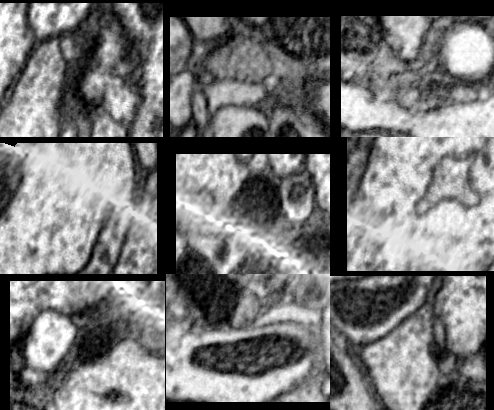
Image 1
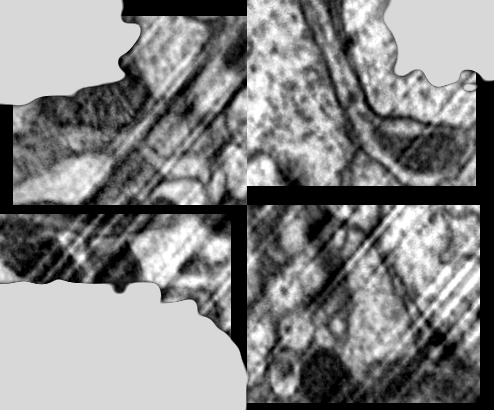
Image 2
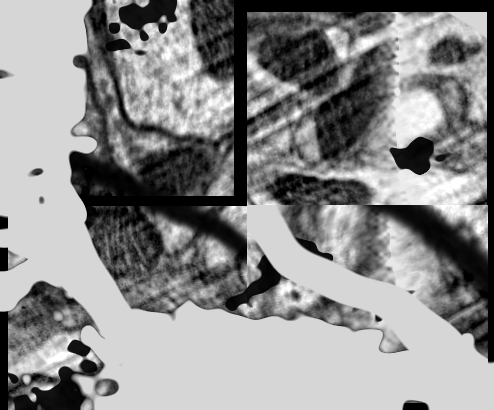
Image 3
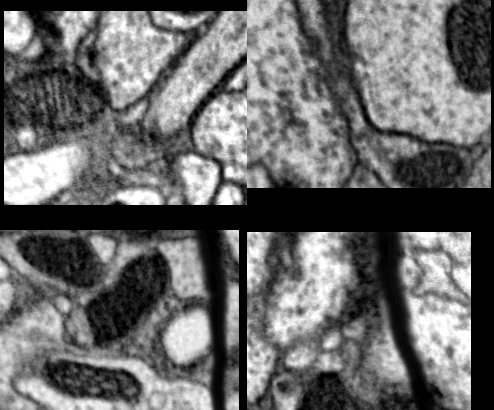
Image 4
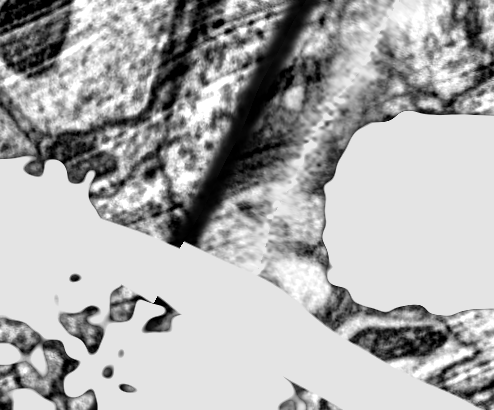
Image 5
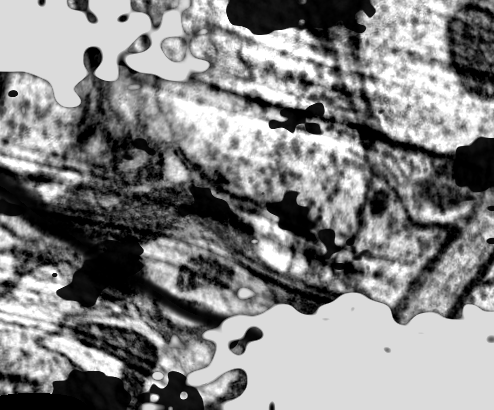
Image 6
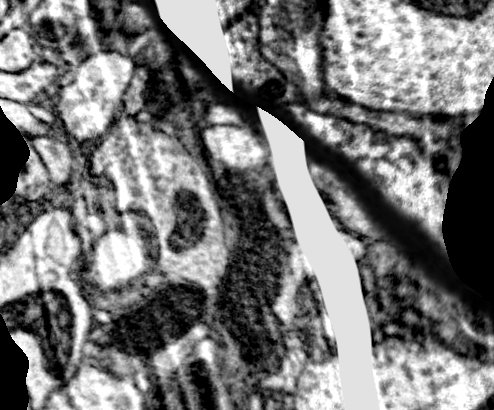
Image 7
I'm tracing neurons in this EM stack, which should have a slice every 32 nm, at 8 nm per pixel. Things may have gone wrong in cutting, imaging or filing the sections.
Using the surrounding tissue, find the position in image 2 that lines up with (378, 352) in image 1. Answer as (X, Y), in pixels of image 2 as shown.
(191, 29)

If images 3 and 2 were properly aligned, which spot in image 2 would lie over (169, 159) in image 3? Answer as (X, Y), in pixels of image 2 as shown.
(423, 141)

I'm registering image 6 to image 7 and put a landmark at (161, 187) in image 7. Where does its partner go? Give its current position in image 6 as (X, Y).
(234, 306)

